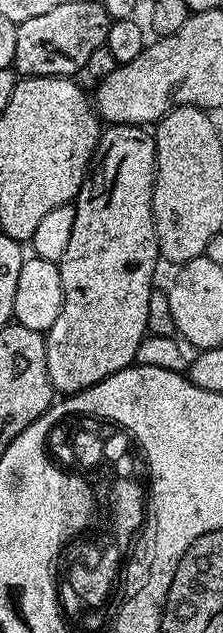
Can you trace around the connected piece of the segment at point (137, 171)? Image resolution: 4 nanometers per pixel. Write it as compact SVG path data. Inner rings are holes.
M110 124L98 137L97 153L100 157L93 163L92 169L86 175L86 181L82 184L82 191L78 193L74 211L76 220L72 224L72 236L68 239L68 248L64 248L62 261L58 263L60 280L62 281L62 307L60 316L56 316L56 324L45 331L46 339L46 367L49 372L49 380L57 393L72 395L86 390L92 384L99 383L110 375L133 365L138 357L140 344L147 338L146 325L148 324L148 304L151 291L155 289L154 269L160 263L158 253L158 237L154 227L154 213L152 212L152 192L154 191L154 135L149 129L138 124Z

